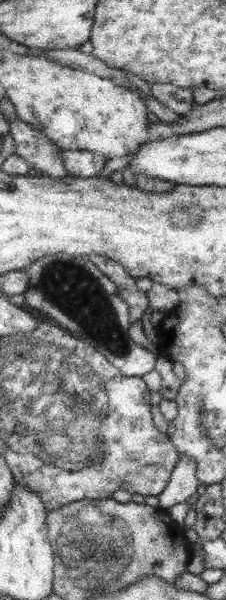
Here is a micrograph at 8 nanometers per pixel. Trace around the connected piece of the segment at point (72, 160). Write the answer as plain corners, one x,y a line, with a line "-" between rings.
59,147
59,154
66,173
72,177
99,177
99,173
107,164
107,159
97,153
82,150
65,150

